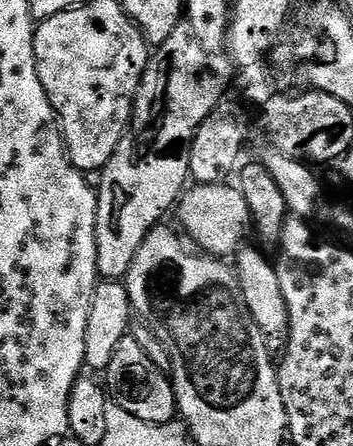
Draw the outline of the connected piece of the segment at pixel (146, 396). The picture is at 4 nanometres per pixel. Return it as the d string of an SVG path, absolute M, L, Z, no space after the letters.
M134 334L121 337L121 345L117 345L113 361L109 361L105 372L105 390L110 402L125 409L125 413L133 413L133 417L141 421L161 425L176 418L175 384L171 382L170 374L159 368L145 353L145 349L137 345Z

